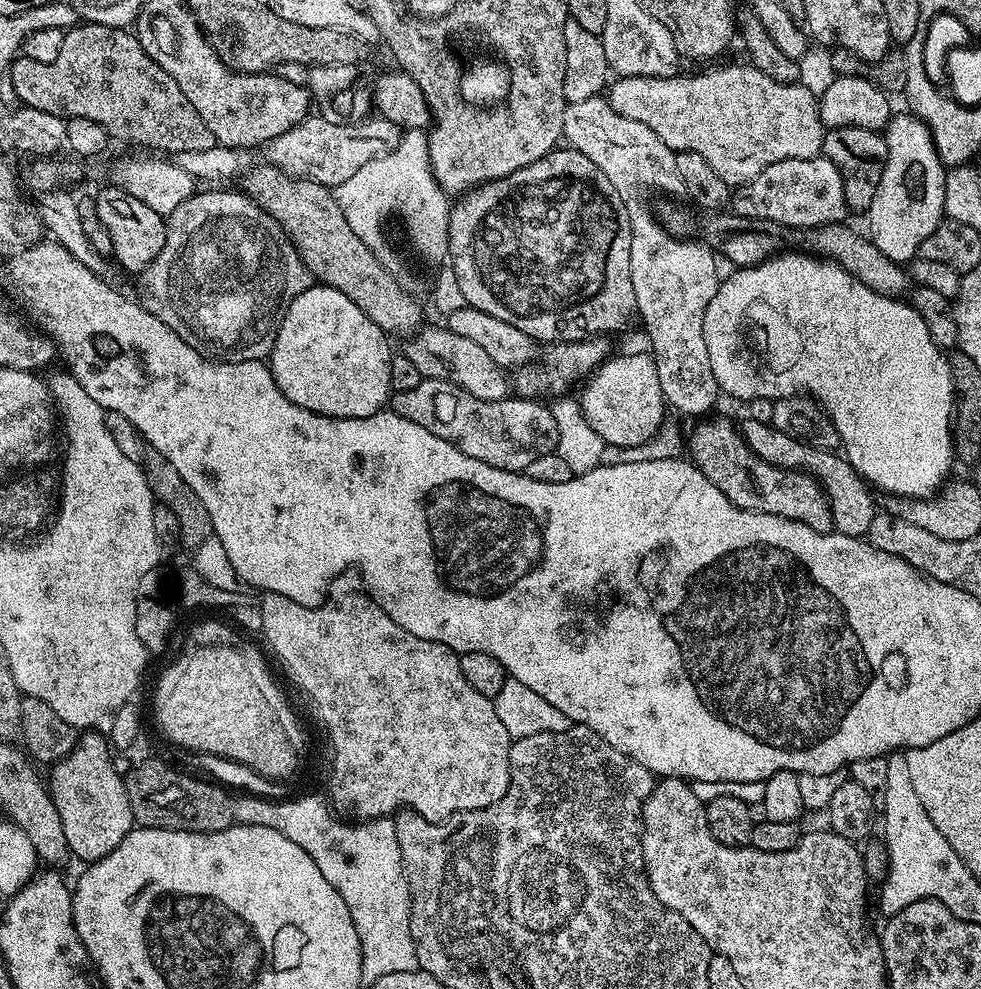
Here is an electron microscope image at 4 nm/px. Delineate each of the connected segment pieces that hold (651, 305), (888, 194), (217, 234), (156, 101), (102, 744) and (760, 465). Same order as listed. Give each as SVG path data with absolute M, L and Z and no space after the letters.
M603 95L586 98L586 102L568 104L564 110L564 135L576 151L586 154L606 178L610 178L610 186L618 190L622 202L630 218L630 278L634 282L634 298L638 320L648 327L648 336L652 339L650 355L656 362L658 382L662 386L667 407L677 408L684 416L704 418L713 411L716 399L722 393L714 378L714 370L710 370L710 353L706 351L706 338L702 334L702 318L706 318L706 306L710 306L710 298L714 298L720 280L715 274L714 262L717 253L699 239L677 238L668 232L660 223L657 213L648 205L648 192L677 192L682 189L682 178L678 178L678 162L676 153L650 126L642 126L642 122L634 122L634 118L622 118L609 106Z
M911 114L893 115L882 135L886 142L888 157L886 170L882 170L882 182L874 202L870 202L866 213L867 235L895 264L907 265L917 259L922 242L934 234L934 230L945 219L944 178L946 165L936 152L934 138L925 124Z
M203 190L197 191L189 198L189 200L182 202L182 206L178 206L178 210L174 210L169 214L169 216L167 216L166 223L164 225L166 238L164 239L164 245L162 246L162 254L158 254L158 258L154 258L154 262L150 262L150 266L145 268L142 273L142 279L144 279L144 296L142 295L142 303L144 307L148 309L150 314L154 314L158 318L162 318L162 322L166 322L166 326L170 326L170 330L174 330L174 334L178 334L178 338L182 338L182 342L186 342L186 346L194 346L194 350L198 350L198 354L202 354L207 358L207 360L221 360L223 364L237 364L238 362L250 362L251 360L263 361L265 358L271 357L272 355L272 347L278 338L278 330L282 326L282 318L286 314L286 310L290 306L290 302L294 302L294 298L298 294L302 294L302 290L309 288L309 286L313 283L314 277L312 273L309 272L308 267L302 262L302 258L298 254L298 250L292 244L292 239L284 233L279 222L270 214L266 214L263 208L259 208L251 196L240 190L237 190L237 192L224 192L228 190L208 191L212 192L203 192Z
M80 22L65 31L62 50L54 62L34 62L34 58L20 54L12 61L6 78L12 84L16 100L23 107L46 110L55 116L90 118L90 122L102 125L113 141L125 140L140 148L153 148L156 154L201 152L217 147L214 134L210 134L198 110L190 106L178 82L174 82L174 78L170 78L170 74L166 74L166 70L162 70L162 66L158 66L158 62L154 62L146 50L142 50L135 34L123 28Z
M95 730L85 731L77 739L71 754L51 767L52 774L48 777L49 792L58 809L58 816L62 819L62 830L65 831L69 853L75 859L78 857L84 860L83 863L86 864L101 860L111 850L116 849L136 824L133 811L130 810L127 781L115 768L109 749L111 750L109 741L103 733Z
M713 415L704 418L686 440L686 448L690 459L734 506L751 512L765 512L778 514L782 518L790 518L810 526L810 530L819 532L833 531L832 515L828 505L828 495L824 493L822 485L809 476L807 472L791 468L779 468L770 462L762 462L750 446L746 446L744 435L739 427L731 424L724 416Z

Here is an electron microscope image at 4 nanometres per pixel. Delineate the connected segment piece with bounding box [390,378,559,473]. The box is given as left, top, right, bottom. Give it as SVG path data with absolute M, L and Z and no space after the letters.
M424 378L418 386L414 386L414 390L393 392L390 397L390 408L402 418L410 418L410 422L426 426L430 434L458 446L462 454L470 454L470 458L478 458L478 462L486 462L486 466L494 466L507 472L523 473L524 468L530 466L530 462L542 458L542 454L557 451L559 438L554 414L547 403L539 404L536 400L509 398L498 402L486 402L482 398L474 398L474 394L458 387L457 384Z

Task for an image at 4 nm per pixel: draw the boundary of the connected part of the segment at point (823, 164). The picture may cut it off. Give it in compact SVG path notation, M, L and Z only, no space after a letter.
M823 154L814 158L786 158L782 162L774 162L774 166L766 166L758 178L739 185L731 193L730 208L735 215L751 220L768 220L786 229L821 228L827 224L841 223L849 215L846 190L842 190L842 174L838 174L838 166L834 166L834 162L827 160Z

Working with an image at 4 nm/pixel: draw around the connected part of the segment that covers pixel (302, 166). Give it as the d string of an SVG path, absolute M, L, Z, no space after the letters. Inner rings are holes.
M309 114L298 126L278 134L263 149L271 167L302 180L313 180L330 189L346 182L358 170L374 158L382 158L394 150L400 141L401 128L379 114L353 124L334 125L326 122L319 114ZM373 119L373 120L372 120Z

